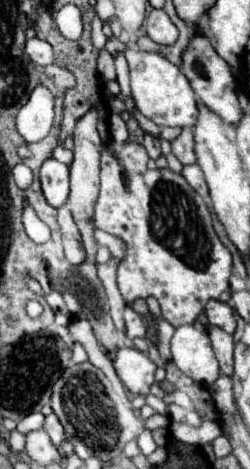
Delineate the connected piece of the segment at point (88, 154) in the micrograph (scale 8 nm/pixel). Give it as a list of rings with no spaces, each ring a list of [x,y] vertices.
[[[90,110],[86,116],[82,116],[76,122],[74,130],[74,162],[70,164],[70,196],[66,200],[78,230],[82,234],[82,244],[86,250],[86,260],[80,266],[96,266],[96,240],[92,236],[92,216],[94,216],[94,202],[98,198],[100,188],[100,152],[102,152],[102,140],[96,132],[96,110]]]

